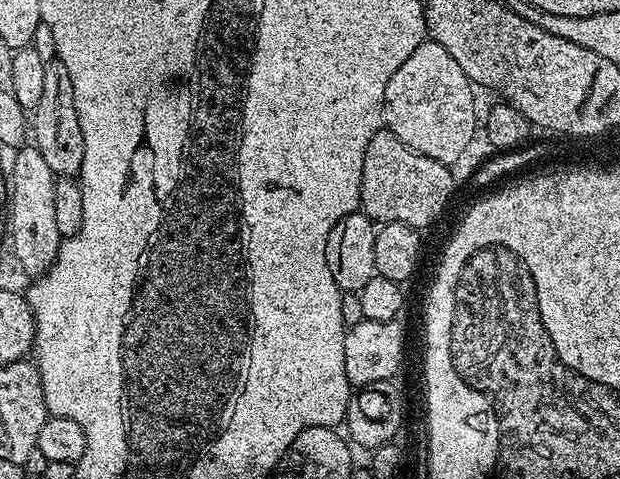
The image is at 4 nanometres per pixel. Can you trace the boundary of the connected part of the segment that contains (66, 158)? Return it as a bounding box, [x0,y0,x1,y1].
[31,58,83,178]

